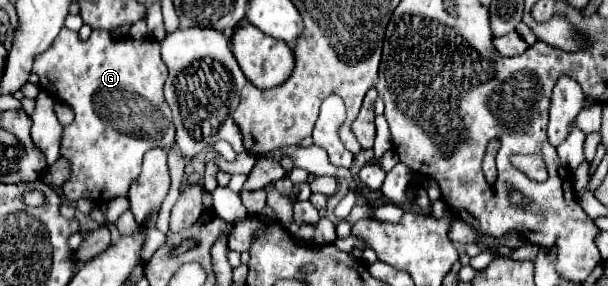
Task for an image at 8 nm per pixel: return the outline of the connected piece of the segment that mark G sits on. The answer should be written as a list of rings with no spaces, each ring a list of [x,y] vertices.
[[[63,27],[61,33],[59,33],[59,35],[55,37],[55,41],[51,43],[51,47],[49,47],[47,51],[43,51],[41,55],[35,57],[33,73],[37,73],[37,77],[39,77],[39,87],[41,87],[41,89],[45,89],[51,97],[57,95],[57,97],[59,97],[61,101],[65,101],[65,103],[73,109],[73,113],[75,113],[73,123],[63,129],[63,139],[61,139],[61,157],[67,159],[69,165],[71,165],[71,175],[69,175],[69,179],[61,185],[63,195],[65,195],[67,201],[79,201],[79,199],[111,201],[111,199],[115,199],[115,197],[119,197],[119,195],[127,195],[131,181],[137,179],[137,175],[141,173],[141,159],[143,159],[143,155],[145,155],[149,149],[153,149],[153,147],[163,147],[167,153],[173,149],[173,145],[175,145],[175,125],[173,125],[173,119],[171,119],[171,109],[169,109],[169,105],[167,105],[165,99],[163,99],[163,85],[165,85],[165,81],[167,81],[167,67],[165,67],[165,63],[161,61],[159,43],[157,43],[153,37],[145,37],[145,39],[141,39],[141,41],[137,41],[137,39],[133,39],[133,37],[115,39],[115,37],[111,37],[107,31],[93,31],[91,37],[89,37],[87,41],[83,41],[77,31],[71,31],[71,29]]]

